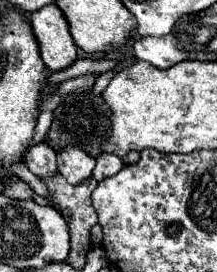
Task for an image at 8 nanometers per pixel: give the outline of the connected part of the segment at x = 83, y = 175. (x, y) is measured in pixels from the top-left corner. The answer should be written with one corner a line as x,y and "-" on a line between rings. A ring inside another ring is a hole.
65,148
63,152
57,154
57,164
59,174
69,184
79,184
91,176
95,168
95,158
85,154
81,148

